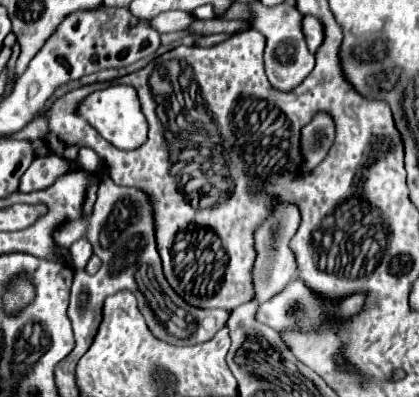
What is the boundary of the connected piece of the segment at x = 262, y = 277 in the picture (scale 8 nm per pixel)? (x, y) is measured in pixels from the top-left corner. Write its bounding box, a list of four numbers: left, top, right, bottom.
[254,203,300,303]

